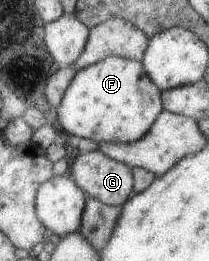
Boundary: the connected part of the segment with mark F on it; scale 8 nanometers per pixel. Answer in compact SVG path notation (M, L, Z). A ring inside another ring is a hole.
M109 56L76 70L57 108L57 119L69 136L128 144L141 139L163 110L162 91L147 75L142 62Z

